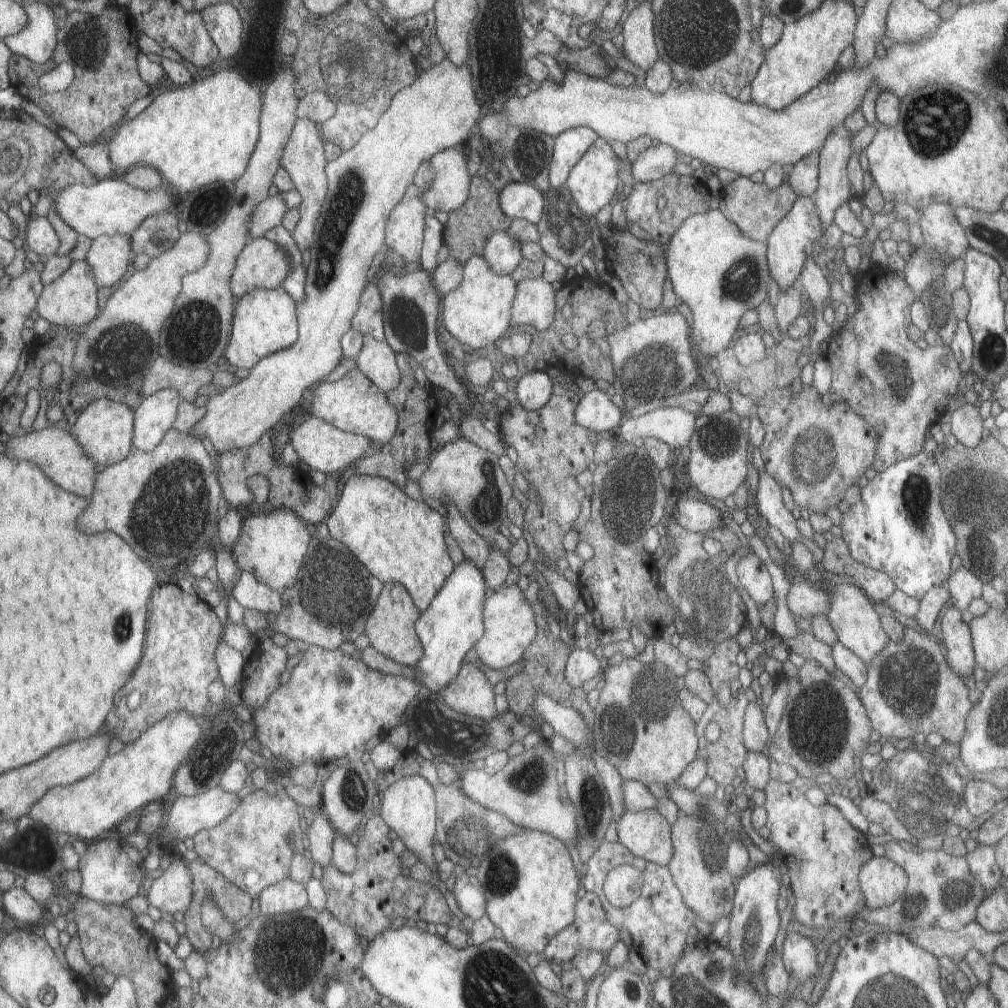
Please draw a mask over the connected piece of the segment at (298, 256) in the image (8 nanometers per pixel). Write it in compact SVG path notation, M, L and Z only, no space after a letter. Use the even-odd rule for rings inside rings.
M279 226L275 230L271 230L269 234L265 234L265 238L277 240L281 246L285 246L285 250L289 250L289 256L293 258L293 274L289 276L289 280L283 284L285 290L289 290L289 294L293 294L293 298L297 298L297 302L303 302L307 298L307 290L309 290L309 270L303 268L303 248L299 246L295 232L289 232L285 226Z

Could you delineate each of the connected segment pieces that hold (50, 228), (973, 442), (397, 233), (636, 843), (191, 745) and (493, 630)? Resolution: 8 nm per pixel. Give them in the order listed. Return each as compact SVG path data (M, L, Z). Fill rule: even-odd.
M41 216L41 218L31 218L29 228L27 228L27 248L45 254L45 256L55 256L61 252L63 246L63 238L59 236L57 228L53 226L49 216Z
M965 404L951 416L951 434L957 438L959 444L967 448L977 448L983 438L983 418L979 408L973 404Z
M411 184L405 198L395 206L387 222L387 248L405 258L405 262L417 262L421 258L425 242L429 206L423 200L423 190Z
M653 810L625 812L617 820L617 836L637 858L667 866L673 858L671 824L663 814Z
M175 710L153 728L149 728L135 744L123 746L121 752L109 756L95 774L71 784L59 786L39 802L31 818L45 826L51 826L59 834L75 834L81 840L99 842L115 834L117 826L127 820L135 810L159 802L175 786L175 776L181 766L187 764L191 752L199 746L203 736L203 724L197 722L189 710Z
M503 584L495 588L493 594L485 600L485 634L475 644L479 660L493 670L503 670L515 664L517 660L523 660L525 650L533 644L533 640L539 634L535 614L537 608L525 600L523 590L517 584Z

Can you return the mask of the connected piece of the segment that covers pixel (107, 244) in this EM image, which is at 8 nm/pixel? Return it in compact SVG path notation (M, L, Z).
M117 234L117 236L101 236L93 240L87 260L93 264L97 272L97 282L101 284L101 290L107 294L107 290L113 284L121 282L131 262L135 262L133 236Z

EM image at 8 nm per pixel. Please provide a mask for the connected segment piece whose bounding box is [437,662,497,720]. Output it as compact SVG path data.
M465 664L459 674L437 692L437 696L461 714L491 720L497 716L493 706L493 686L475 664Z

